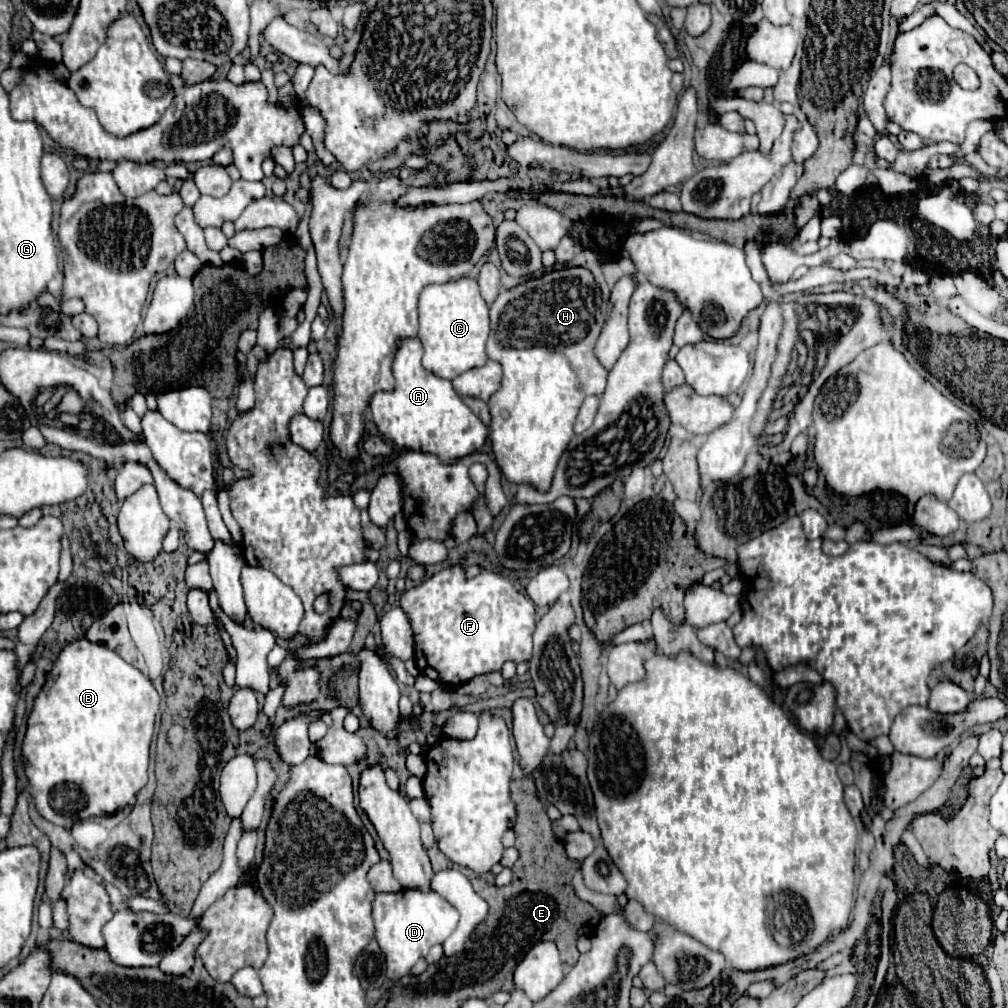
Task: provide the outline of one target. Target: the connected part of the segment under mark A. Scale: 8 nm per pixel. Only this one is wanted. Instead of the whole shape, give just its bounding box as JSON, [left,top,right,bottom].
[371,339,489,463]

